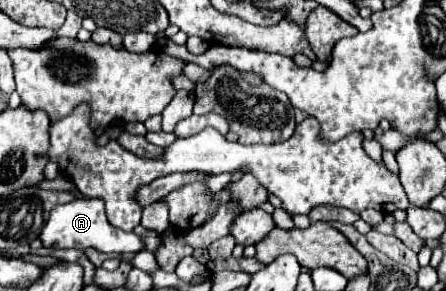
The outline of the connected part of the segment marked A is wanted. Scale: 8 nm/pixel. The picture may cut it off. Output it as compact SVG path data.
M77 198L69 204L55 206L39 238L45 248L79 248L79 250L95 248L99 252L115 252L115 254L123 254L123 252L135 254L145 250L141 236L137 236L135 232L117 230L107 222L105 204L99 198Z

